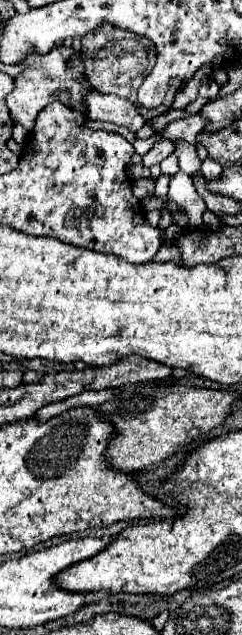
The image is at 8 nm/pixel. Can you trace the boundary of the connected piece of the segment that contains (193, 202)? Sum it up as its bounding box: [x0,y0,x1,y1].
[169,172,205,228]

